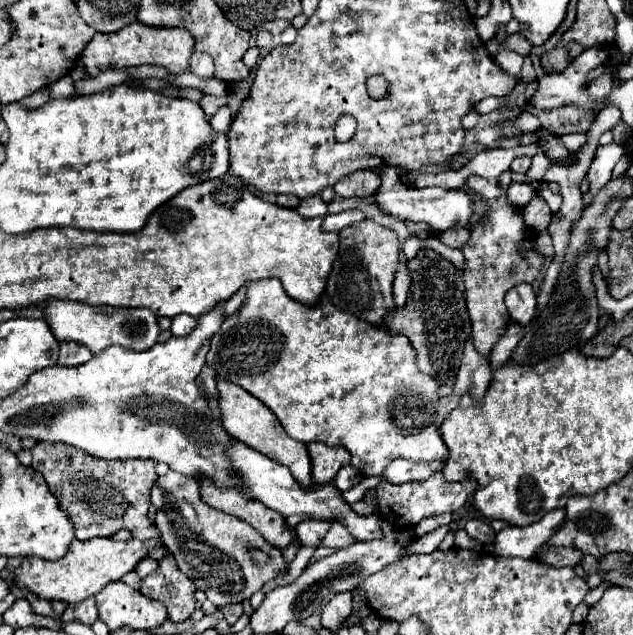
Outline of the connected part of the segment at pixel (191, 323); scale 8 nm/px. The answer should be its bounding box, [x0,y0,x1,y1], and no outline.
[171,315,197,337]

